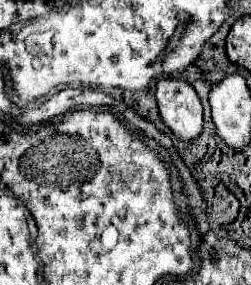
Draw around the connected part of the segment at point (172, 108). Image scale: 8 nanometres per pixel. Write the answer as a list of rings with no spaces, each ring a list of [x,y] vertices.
[[[163,77],[157,81],[155,97],[163,123],[183,141],[195,139],[203,127],[203,107],[187,81]]]

